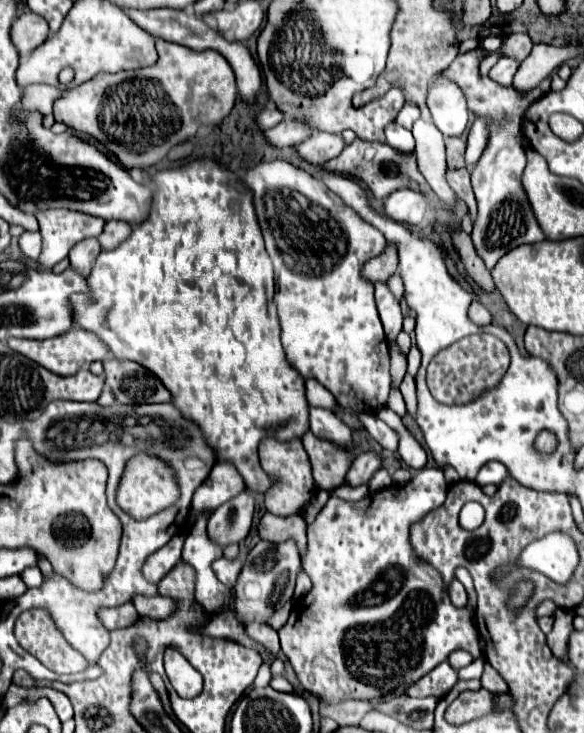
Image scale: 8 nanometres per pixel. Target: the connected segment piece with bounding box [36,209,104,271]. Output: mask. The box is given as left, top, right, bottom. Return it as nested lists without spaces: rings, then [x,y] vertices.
[[[68,209],[38,211],[36,219],[42,233],[42,255],[38,263],[44,269],[52,269],[58,261],[68,257],[70,249],[86,237],[98,237],[104,227],[104,219],[84,215]]]

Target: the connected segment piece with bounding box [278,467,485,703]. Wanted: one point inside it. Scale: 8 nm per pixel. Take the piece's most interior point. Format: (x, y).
(378, 617)

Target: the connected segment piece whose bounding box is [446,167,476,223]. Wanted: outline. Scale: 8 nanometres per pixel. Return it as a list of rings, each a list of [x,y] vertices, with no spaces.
[[[462,167],[462,169],[456,169],[456,171],[448,171],[446,179],[448,179],[448,185],[456,191],[456,195],[466,201],[468,211],[470,211],[470,221],[474,223],[476,199],[474,199],[474,193],[472,193],[472,187],[470,187],[470,173]]]

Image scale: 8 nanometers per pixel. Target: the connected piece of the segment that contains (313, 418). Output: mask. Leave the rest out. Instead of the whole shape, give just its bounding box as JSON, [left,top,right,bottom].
[310,407,356,447]

